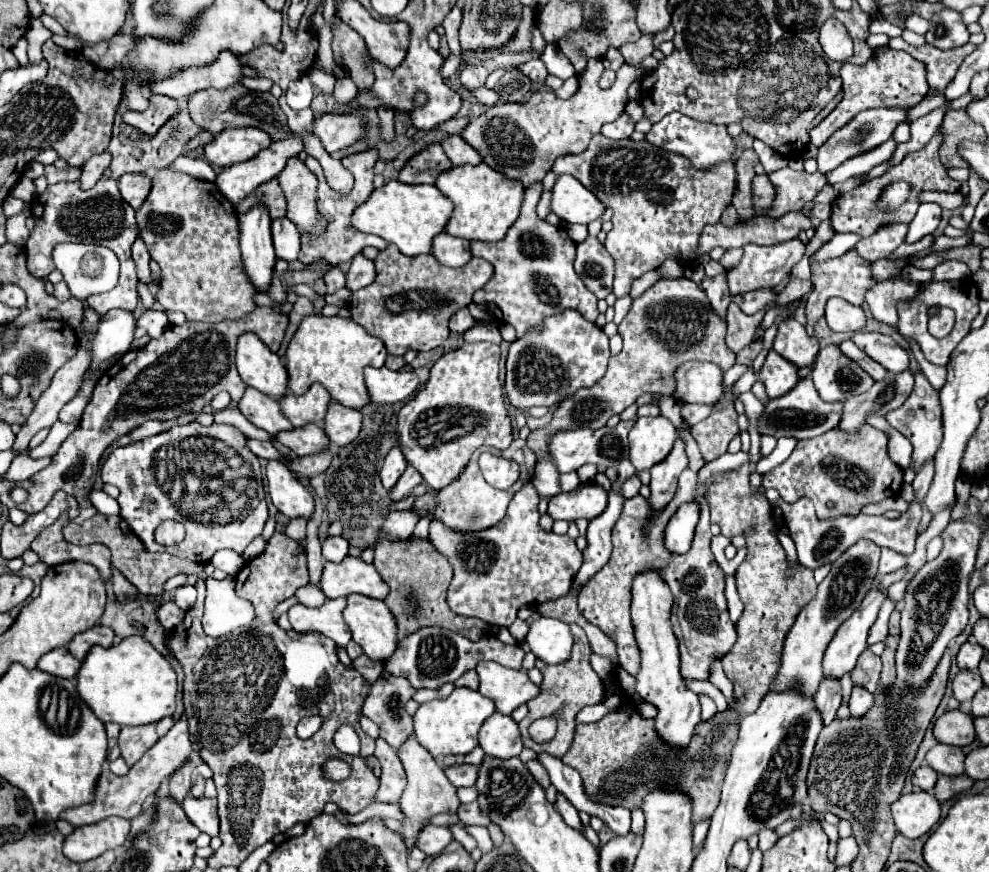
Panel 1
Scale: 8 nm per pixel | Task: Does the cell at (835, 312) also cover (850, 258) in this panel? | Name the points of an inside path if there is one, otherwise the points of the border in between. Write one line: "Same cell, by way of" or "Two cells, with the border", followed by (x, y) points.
Two cells, with the border (824, 316), (824, 311), (827, 302), (834, 297), (845, 299), (847, 302), (850, 302), (854, 305), (861, 305)

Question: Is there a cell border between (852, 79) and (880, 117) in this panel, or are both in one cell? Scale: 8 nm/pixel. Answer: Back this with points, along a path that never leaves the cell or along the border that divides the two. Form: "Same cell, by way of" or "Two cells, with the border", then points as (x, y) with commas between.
Two cells, with the border (818, 147), (821, 147), (837, 130), (844, 128), (845, 124), (848, 124), (863, 110), (910, 107)

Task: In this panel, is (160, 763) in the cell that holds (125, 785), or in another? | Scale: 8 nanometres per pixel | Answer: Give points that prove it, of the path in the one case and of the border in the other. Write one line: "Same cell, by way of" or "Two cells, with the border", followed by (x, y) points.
Same cell, by way of (143, 779)

